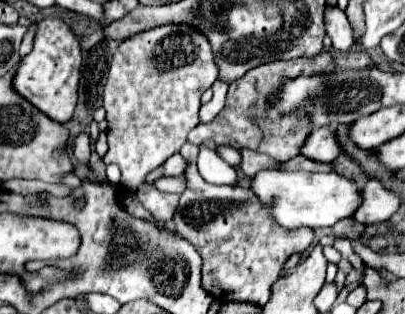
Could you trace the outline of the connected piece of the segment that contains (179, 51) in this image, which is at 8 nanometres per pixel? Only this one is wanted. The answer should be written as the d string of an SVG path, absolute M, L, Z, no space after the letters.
M166 24L120 42L104 86L110 146L104 164L120 166L124 191L135 194L148 172L182 148L188 132L200 124L200 96L214 84L216 76L218 68L210 44L192 26Z

